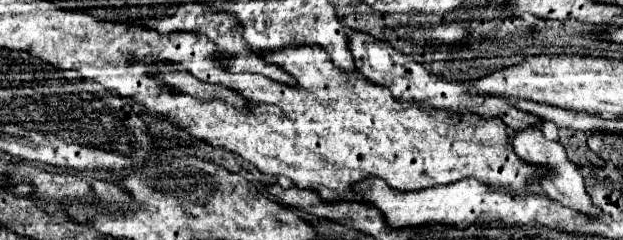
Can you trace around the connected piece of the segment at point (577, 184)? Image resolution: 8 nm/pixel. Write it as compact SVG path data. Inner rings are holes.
M527 127L527 129L515 133L515 137L513 137L513 151L515 151L515 155L521 161L525 161L529 165L541 165L541 167L547 167L551 171L551 175L543 175L539 179L541 181L541 187L545 189L545 193L551 199L555 199L557 203L567 205L571 209L579 209L583 213L589 213L591 217L595 217L599 213L599 209L591 203L589 195L585 193L585 181L583 181L577 165L573 165L567 159L567 153L565 153L563 145L559 145L557 141L547 141L537 127Z

